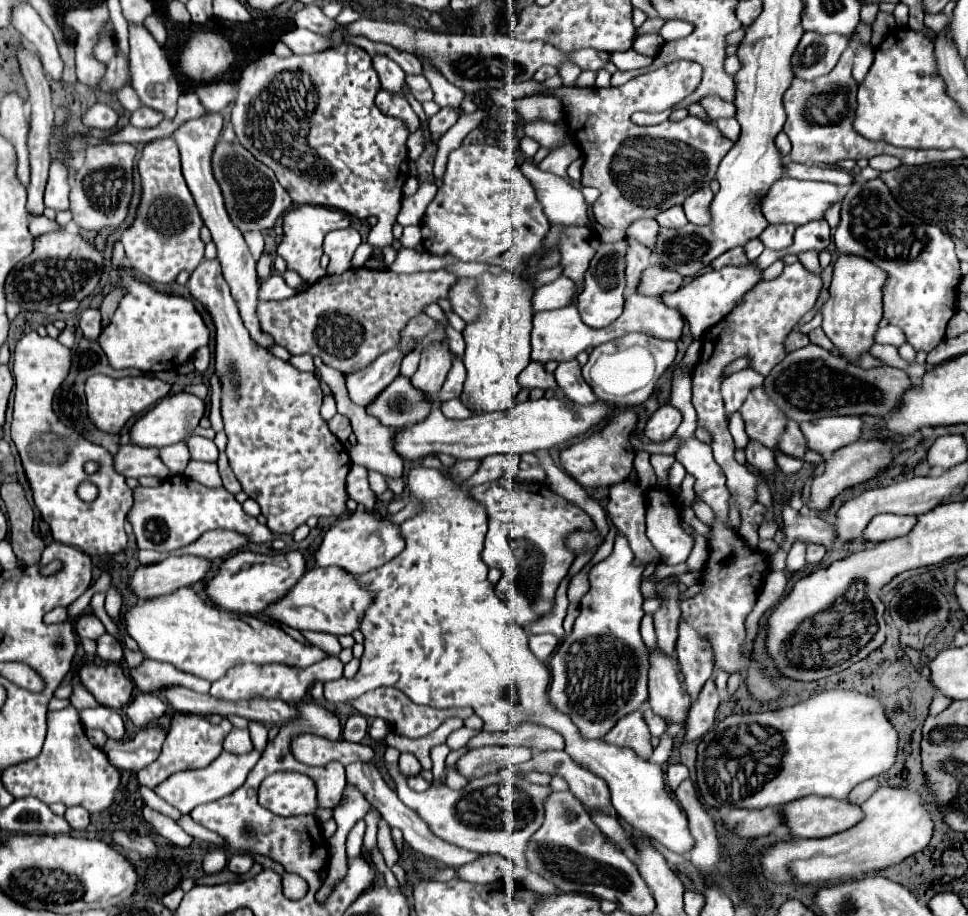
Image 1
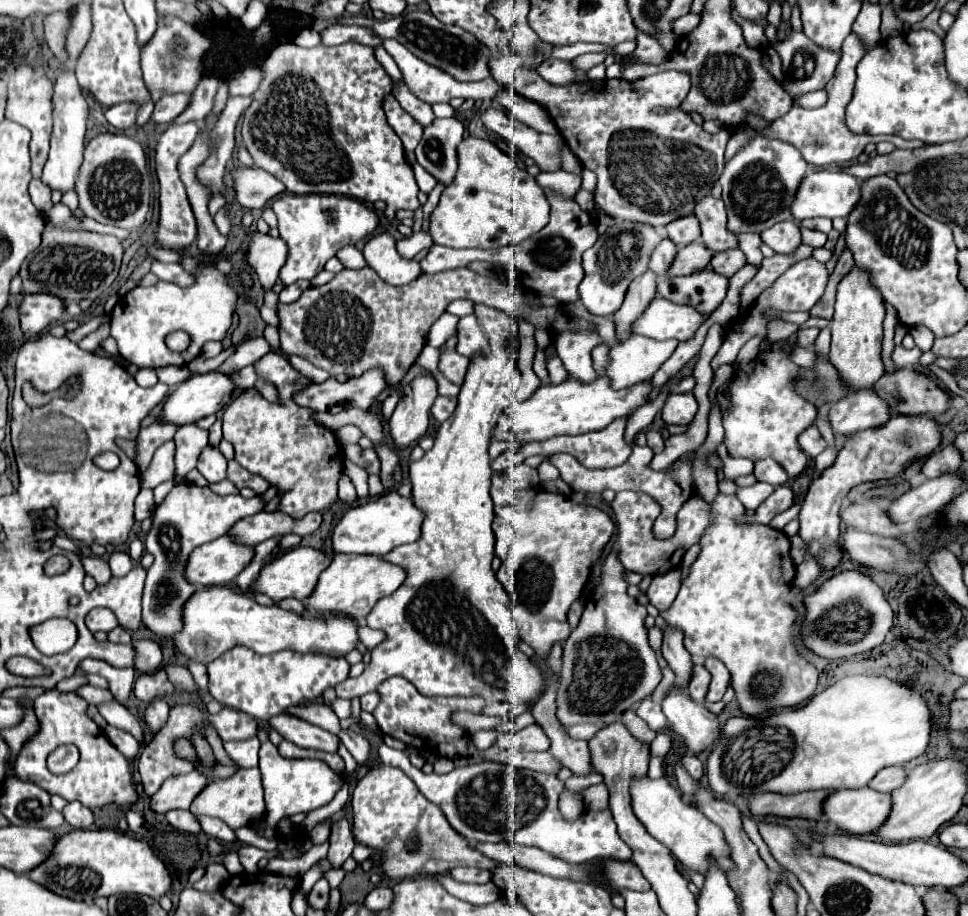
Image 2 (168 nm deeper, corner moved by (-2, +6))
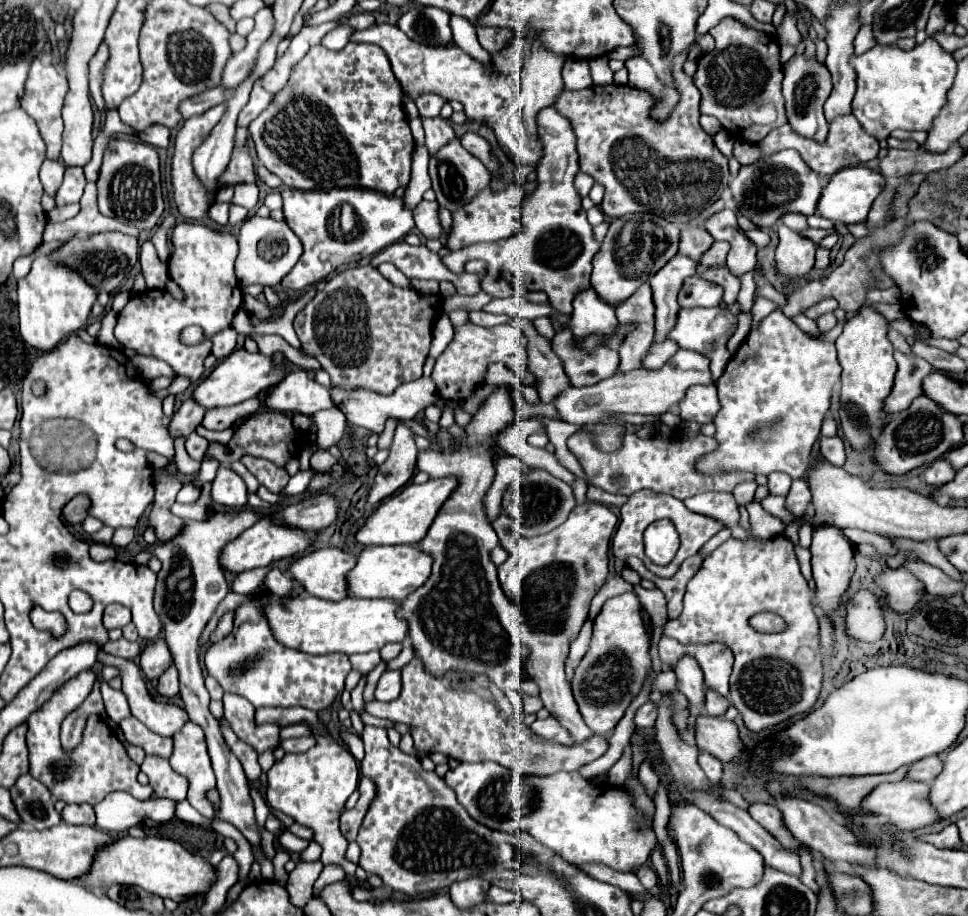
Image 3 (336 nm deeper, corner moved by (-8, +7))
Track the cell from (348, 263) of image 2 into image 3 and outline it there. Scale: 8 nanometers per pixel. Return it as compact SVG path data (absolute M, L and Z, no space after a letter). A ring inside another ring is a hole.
M383 263L377 267L378 271L390 282L398 287L411 287L410 280L393 264Z

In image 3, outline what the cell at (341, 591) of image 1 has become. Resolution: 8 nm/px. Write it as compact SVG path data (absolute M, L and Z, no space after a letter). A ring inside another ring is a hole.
M415 544L367 546L357 558L357 566L349 572L349 594L357 598L393 598L405 600L415 588L423 586L431 576L433 558Z

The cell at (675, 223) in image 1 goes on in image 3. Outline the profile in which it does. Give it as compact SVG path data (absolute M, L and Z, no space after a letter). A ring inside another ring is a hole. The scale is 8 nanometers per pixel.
M685 226L685 228L681 230L679 254L689 256L691 260L699 262L699 260L703 258L703 254L711 248L713 242L715 242L715 240L711 238L711 234L709 234L703 226L699 226L699 228L695 228L695 226Z

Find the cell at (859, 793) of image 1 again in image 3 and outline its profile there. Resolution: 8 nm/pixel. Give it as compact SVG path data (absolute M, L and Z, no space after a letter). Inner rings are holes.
M929 756L929 758L923 758L923 760L919 760L919 762L915 762L915 764L909 766L907 778L929 784L929 782L933 782L939 776L941 768L943 768L941 756Z

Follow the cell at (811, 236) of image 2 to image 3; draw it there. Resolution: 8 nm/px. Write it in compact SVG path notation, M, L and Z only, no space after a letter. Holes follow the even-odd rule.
M787 212L787 214L783 214L781 222L785 226L789 226L791 230L795 230L795 232L801 232L801 230L807 228L807 216L799 214L799 212Z

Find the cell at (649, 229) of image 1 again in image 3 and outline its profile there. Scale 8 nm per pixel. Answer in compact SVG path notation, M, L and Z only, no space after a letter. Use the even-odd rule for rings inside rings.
M677 254L667 268L659 270L651 280L653 290L653 304L655 304L655 342L667 340L669 332L675 326L677 314L681 306L677 304L677 294L683 286L683 280L693 276L697 270L697 262L691 258Z

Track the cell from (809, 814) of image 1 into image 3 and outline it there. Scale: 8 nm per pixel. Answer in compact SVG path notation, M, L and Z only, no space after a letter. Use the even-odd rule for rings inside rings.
M901 780L893 784L879 784L879 788L875 788L875 792L871 792L867 800L863 800L863 812L885 816L889 818L889 824L897 826L899 830L917 830L941 820L939 812L927 800L927 794L929 794L929 786L925 782Z

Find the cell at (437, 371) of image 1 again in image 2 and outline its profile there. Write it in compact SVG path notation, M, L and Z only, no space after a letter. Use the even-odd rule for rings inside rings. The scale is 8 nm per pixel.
M433 373L417 375L405 385L399 405L389 419L389 435L397 447L409 447L425 435L429 409L437 397L437 379Z

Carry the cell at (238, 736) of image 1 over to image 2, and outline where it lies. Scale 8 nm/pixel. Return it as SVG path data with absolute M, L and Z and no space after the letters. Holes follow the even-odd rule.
M243 739L243 741L227 741L223 743L227 755L239 765L239 767L257 767L259 763L259 739Z

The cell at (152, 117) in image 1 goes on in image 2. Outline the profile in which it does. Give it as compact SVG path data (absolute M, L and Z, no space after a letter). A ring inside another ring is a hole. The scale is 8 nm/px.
M177 93L177 95L163 95L153 109L153 121L155 123L171 123L173 117L177 117L181 113L181 109L185 109L185 105L189 103L189 95L187 93Z

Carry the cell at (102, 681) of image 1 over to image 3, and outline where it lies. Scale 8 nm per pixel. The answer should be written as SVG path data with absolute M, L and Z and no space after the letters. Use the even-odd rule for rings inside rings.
M99 652L99 662L105 666L117 666L121 670L123 680L123 694L129 700L131 714L141 720L147 728L161 736L173 736L179 732L187 722L189 716L185 708L177 706L171 700L155 700L147 688L147 682L141 674L141 668L131 660L119 660L115 656L103 656Z

